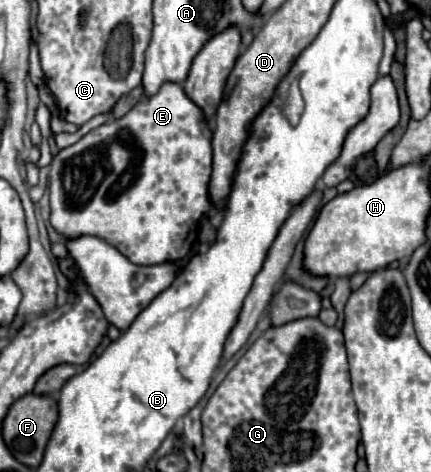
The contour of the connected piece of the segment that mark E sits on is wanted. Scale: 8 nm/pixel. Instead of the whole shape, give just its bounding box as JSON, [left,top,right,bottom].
[50,83,216,265]

